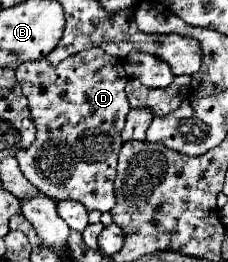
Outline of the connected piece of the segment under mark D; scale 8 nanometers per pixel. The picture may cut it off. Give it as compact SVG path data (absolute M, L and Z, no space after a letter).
M92 47L66 57L56 67L48 63L48 59L38 59L32 65L30 61L22 63L16 69L16 79L24 95L28 97L32 119L38 129L34 143L26 151L20 151L16 155L24 177L34 187L40 187L42 193L50 195L56 201L74 199L74 201L80 201L86 209L98 209L102 213L110 211L110 207L116 203L114 177L116 177L118 153L124 143L120 137L120 131L130 111L126 91L124 91L124 85L128 81L124 73L124 63L118 61L118 57L104 53L100 47L96 49Z

